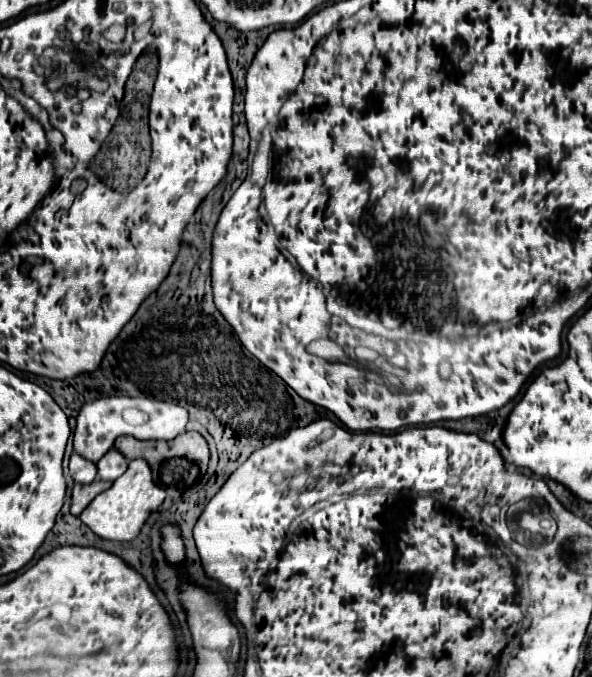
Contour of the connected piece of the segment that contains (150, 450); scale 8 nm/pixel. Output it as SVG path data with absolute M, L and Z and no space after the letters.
M184 432L168 442L136 440L132 436L120 436L114 442L114 448L120 450L128 460L144 458L154 472L154 482L164 488L176 488L176 490L186 490L186 488L194 486L206 474L208 460L210 460L208 444L206 444L204 436L200 436L198 432Z

